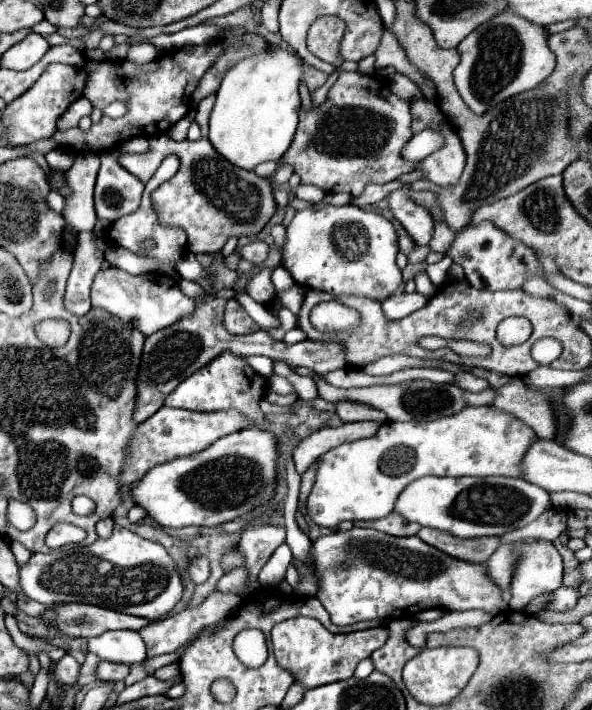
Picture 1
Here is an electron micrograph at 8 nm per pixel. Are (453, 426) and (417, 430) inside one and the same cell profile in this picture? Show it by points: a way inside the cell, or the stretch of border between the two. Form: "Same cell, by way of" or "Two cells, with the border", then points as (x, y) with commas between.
Same cell, by way of (439, 440)

